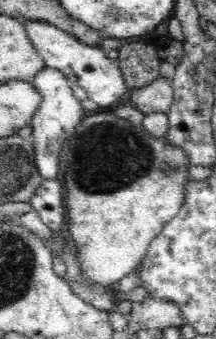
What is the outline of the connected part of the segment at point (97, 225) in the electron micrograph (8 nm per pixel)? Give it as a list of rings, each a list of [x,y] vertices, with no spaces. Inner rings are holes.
[[[100,110],[97,113],[84,117],[77,125],[75,132],[68,138],[66,145],[61,148],[59,172],[57,172],[56,179],[65,187],[67,232],[69,232],[68,235],[71,238],[71,242],[75,243],[74,256],[77,257],[77,263],[81,265],[85,281],[94,282],[101,286],[114,287],[120,280],[138,271],[139,266],[142,265],[142,261],[147,255],[150,244],[154,242],[154,239],[162,232],[164,227],[179,214],[182,202],[185,202],[185,190],[187,190],[189,182],[192,181],[188,174],[190,166],[191,164],[188,164],[185,151],[182,148],[169,144],[166,136],[161,136],[161,138],[150,136],[141,124],[133,125],[124,118],[119,118],[116,113],[106,110]]]

